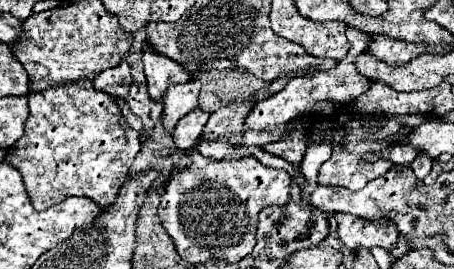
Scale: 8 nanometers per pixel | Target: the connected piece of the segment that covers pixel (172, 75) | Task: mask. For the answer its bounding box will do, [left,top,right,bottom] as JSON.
[142,51,192,99]

